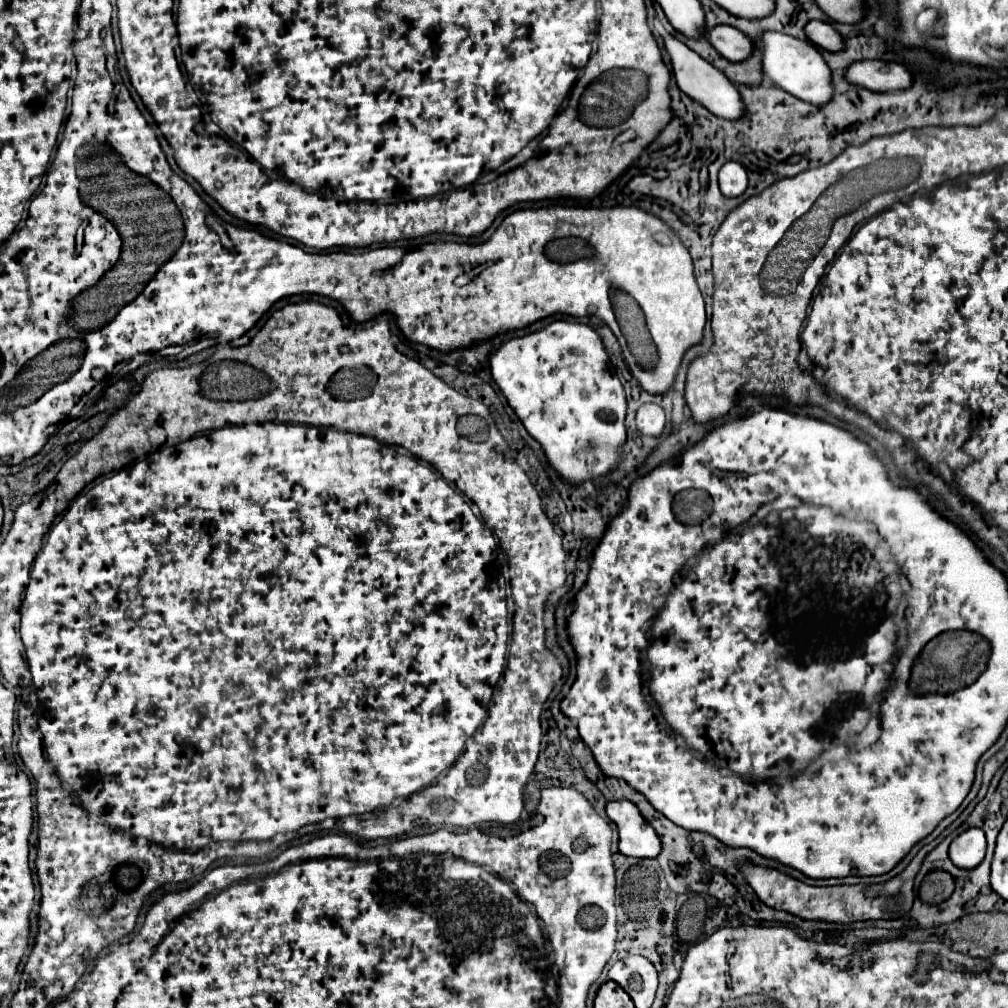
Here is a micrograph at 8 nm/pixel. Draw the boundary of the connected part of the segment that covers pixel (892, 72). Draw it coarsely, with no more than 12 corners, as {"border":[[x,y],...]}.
{"border":[[852,62],[844,78],[870,92],[894,92],[912,84],[902,64]]}

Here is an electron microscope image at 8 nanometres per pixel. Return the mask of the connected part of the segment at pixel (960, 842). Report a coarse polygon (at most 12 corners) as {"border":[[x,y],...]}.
{"border":[[968,828],[950,844],[958,868],[976,868],[986,854],[982,828]]}

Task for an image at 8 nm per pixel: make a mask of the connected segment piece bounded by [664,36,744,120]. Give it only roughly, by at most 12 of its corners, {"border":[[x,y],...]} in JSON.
{"border":[[664,38],[678,88],[712,114],[736,120],[742,98],[710,62]]}

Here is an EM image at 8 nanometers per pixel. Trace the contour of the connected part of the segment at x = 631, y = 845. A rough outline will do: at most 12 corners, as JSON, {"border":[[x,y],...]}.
{"border":[[608,802],[624,856],[656,858],[660,838],[632,802]]}

